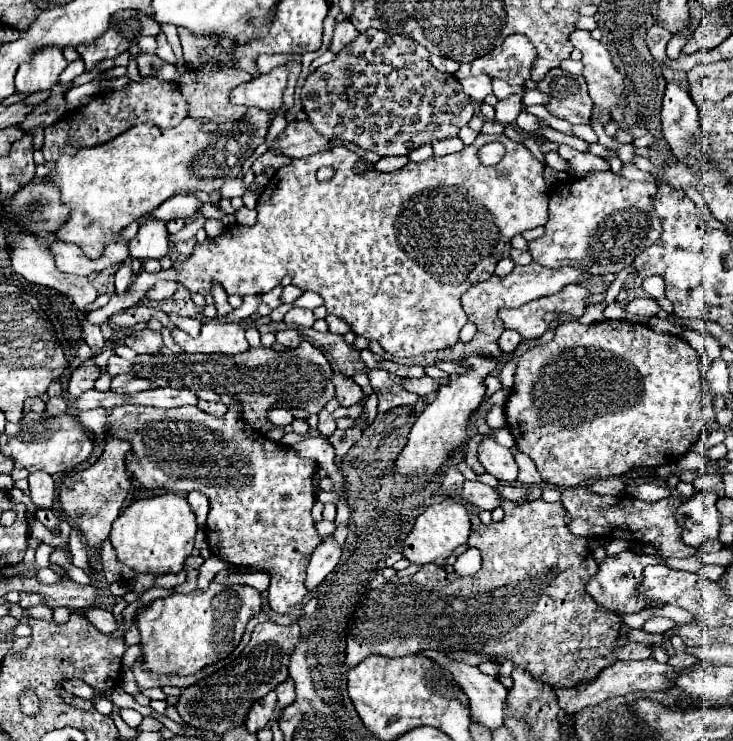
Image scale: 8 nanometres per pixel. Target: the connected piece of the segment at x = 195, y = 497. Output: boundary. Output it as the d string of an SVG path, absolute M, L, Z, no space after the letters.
M194 490L194 492L188 492L186 500L188 500L192 512L194 512L196 518L198 518L198 526L202 528L204 522L206 522L206 514L208 514L208 498L206 498L202 492L196 492L196 490Z

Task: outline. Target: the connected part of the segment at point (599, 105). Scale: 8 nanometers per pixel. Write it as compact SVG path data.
M574 30L572 44L582 52L582 64L584 64L584 78L588 82L590 98L594 100L594 122L606 124L612 120L610 108L620 100L626 98L624 92L624 80L616 72L610 52L590 36L586 30Z

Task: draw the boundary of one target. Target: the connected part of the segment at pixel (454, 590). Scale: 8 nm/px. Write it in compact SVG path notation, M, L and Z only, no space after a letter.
M502 500L501 504L505 516L502 522L490 522L488 526L480 524L478 528L472 526L470 536L467 542L469 547L478 548L482 552L482 566L476 574L472 576L458 576L458 574L448 574L444 572L444 568L434 566L434 564L424 564L414 576L408 578L398 578L394 582L386 582L384 576L374 576L368 584L368 588L364 590L350 626L348 626L348 634L346 634L346 664L348 666L356 666L360 664L364 658L372 656L372 654L382 654L382 656L408 656L408 654L418 654L422 650L438 650L438 652L456 652L456 650L464 650L464 652L478 652L478 654L488 654L492 658L496 658L496 662L504 662L508 658L512 658L514 666L522 666L528 672L534 674L534 678L548 682L552 688L574 688L580 682L588 682L592 678L596 678L596 674L600 674L600 670L604 670L606 666L614 664L616 660L646 660L652 658L652 648L646 644L634 644L628 642L624 648L616 648L616 640L618 640L618 632L620 632L620 618L610 614L608 610L604 610L602 606L598 606L592 596L586 592L586 582L588 578L592 578L592 574L596 574L598 564L594 562L592 552L586 546L586 540L580 536L574 536L568 530L568 514L564 514L564 506L562 502L554 502L548 504L544 500L534 500L534 502L524 502L524 504L516 504L509 500Z

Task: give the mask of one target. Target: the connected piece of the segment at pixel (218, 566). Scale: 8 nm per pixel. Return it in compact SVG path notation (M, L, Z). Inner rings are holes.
M212 555L211 558L204 561L199 569L198 581L196 591L207 590L210 582L214 579L215 575L230 567L230 564L220 560L217 556Z

